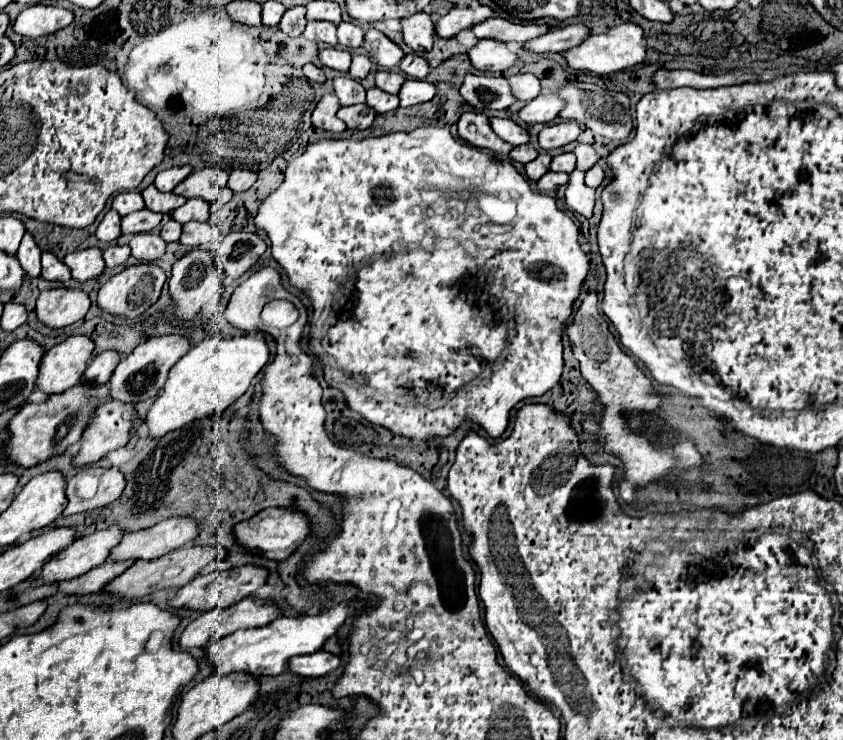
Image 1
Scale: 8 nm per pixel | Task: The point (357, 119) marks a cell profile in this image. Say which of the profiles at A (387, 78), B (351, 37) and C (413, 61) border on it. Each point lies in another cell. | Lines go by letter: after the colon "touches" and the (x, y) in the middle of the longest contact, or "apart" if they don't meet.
A: apart
B: apart
C: apart

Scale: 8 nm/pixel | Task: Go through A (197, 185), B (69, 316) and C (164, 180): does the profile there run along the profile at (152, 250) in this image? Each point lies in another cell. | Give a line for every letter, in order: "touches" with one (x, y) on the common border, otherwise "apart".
A: apart
B: apart
C: apart

